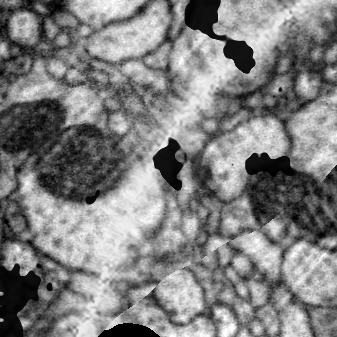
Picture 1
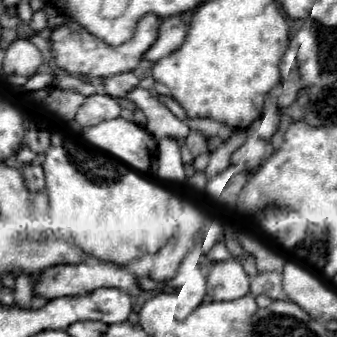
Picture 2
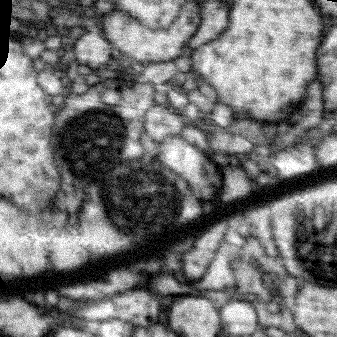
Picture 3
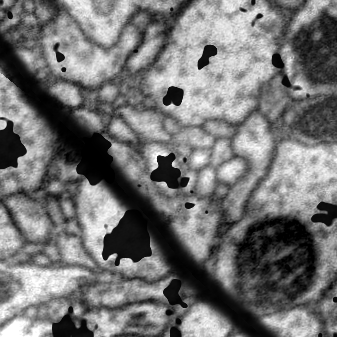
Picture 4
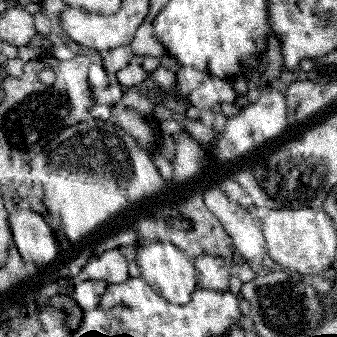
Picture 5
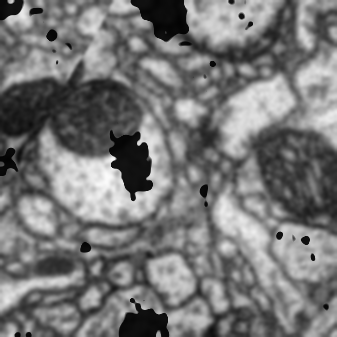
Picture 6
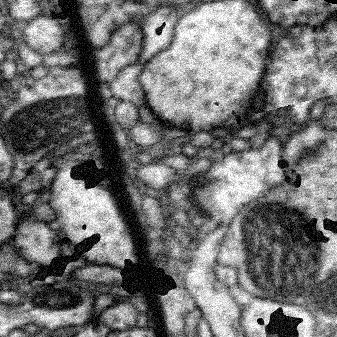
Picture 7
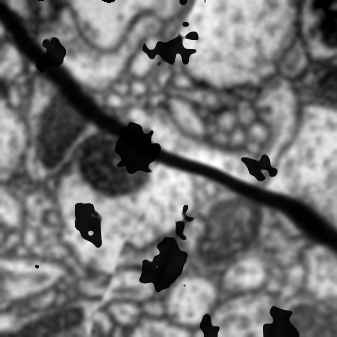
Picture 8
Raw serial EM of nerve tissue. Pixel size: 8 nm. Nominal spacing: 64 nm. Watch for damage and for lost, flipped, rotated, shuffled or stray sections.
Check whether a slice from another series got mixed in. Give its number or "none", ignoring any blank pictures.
none

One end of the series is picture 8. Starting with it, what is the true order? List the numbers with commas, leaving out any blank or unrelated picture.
8, 4, 2, 3, 5, 7, 6, 1

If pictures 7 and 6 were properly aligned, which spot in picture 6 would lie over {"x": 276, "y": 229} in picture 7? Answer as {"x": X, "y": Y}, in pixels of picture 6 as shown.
{"x": 295, "y": 155}

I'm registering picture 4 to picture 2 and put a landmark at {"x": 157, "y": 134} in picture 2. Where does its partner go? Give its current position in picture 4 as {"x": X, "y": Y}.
{"x": 142, "y": 150}

